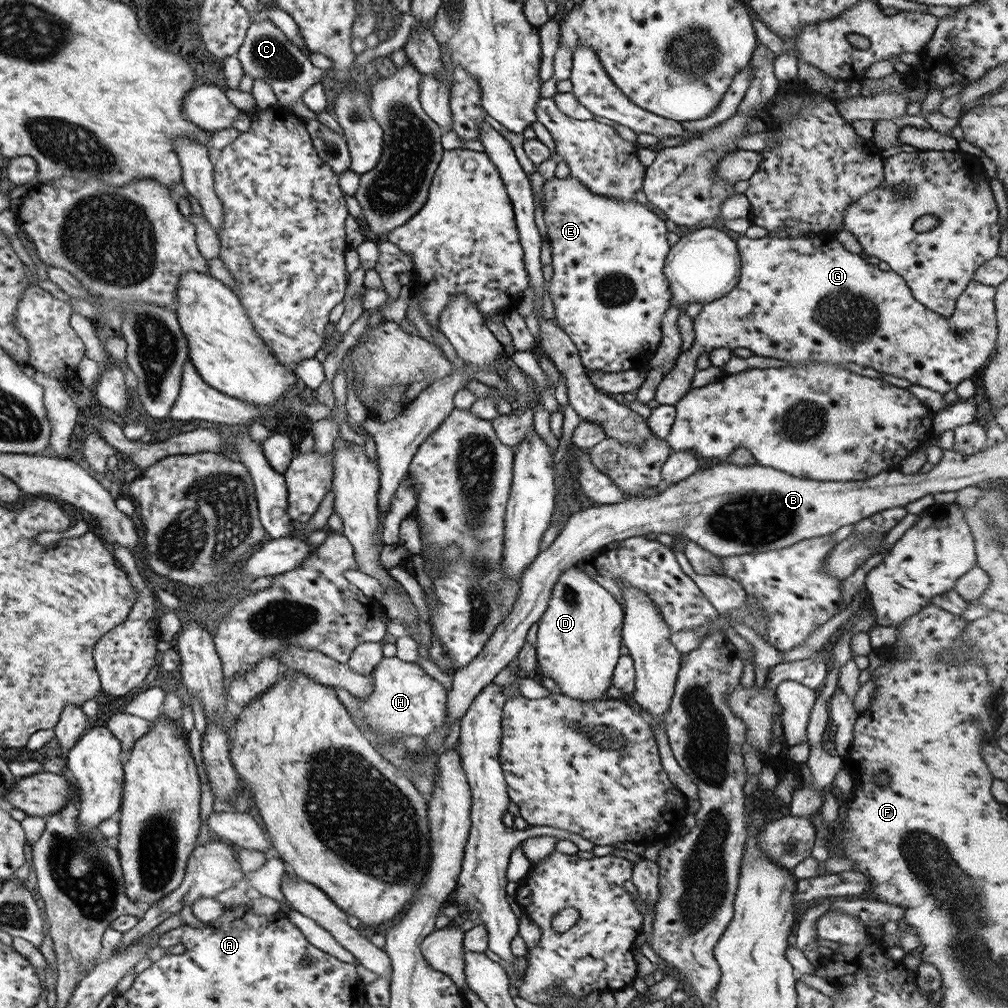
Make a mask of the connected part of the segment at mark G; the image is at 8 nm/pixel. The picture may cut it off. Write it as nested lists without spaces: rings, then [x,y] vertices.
[[[819,233],[809,237],[791,238],[739,238],[734,241],[739,250],[739,258],[741,260],[741,267],[739,267],[739,281],[733,285],[733,289],[729,289],[725,295],[705,303],[696,317],[692,319],[694,341],[691,347],[685,352],[681,352],[675,360],[675,366],[671,368],[670,372],[663,376],[662,380],[655,387],[653,392],[653,399],[660,405],[674,405],[681,396],[689,390],[689,383],[691,383],[692,375],[697,368],[695,367],[695,360],[703,352],[708,353],[716,348],[747,348],[753,352],[753,355],[764,356],[765,358],[776,358],[777,360],[793,360],[793,362],[803,362],[803,360],[829,360],[832,363],[837,362],[854,362],[858,366],[868,366],[875,369],[878,373],[885,375],[892,375],[903,380],[907,380],[910,384],[918,384],[934,390],[941,394],[953,390],[959,382],[966,379],[976,379],[981,369],[987,364],[992,351],[995,346],[995,337],[997,337],[996,318],[993,304],[993,297],[995,294],[995,287],[987,286],[979,282],[971,281],[961,294],[956,298],[953,312],[949,316],[941,316],[939,313],[933,312],[931,309],[925,308],[919,301],[911,296],[909,287],[905,281],[895,274],[891,269],[888,271],[881,271],[877,267],[872,266],[864,260],[863,255],[853,254],[845,250],[841,244],[835,240],[835,233]]]

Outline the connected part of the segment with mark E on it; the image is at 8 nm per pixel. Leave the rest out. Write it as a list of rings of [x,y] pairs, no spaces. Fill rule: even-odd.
[[[570,175],[562,179],[553,177],[545,180],[541,188],[541,194],[542,216],[545,227],[547,227],[546,240],[551,247],[551,266],[553,268],[551,281],[549,282],[549,300],[553,304],[553,314],[555,314],[555,320],[557,320],[556,325],[571,339],[577,349],[581,364],[589,373],[619,373],[629,369],[641,369],[645,363],[648,363],[649,358],[660,343],[661,318],[669,308],[669,298],[671,298],[669,283],[662,271],[665,257],[670,248],[670,245],[666,242],[668,231],[665,228],[664,220],[658,217],[653,210],[651,211],[647,206],[643,206],[636,201],[619,202],[619,200],[613,200],[613,198],[607,198],[607,196],[591,194],[583,184],[579,184]]]

